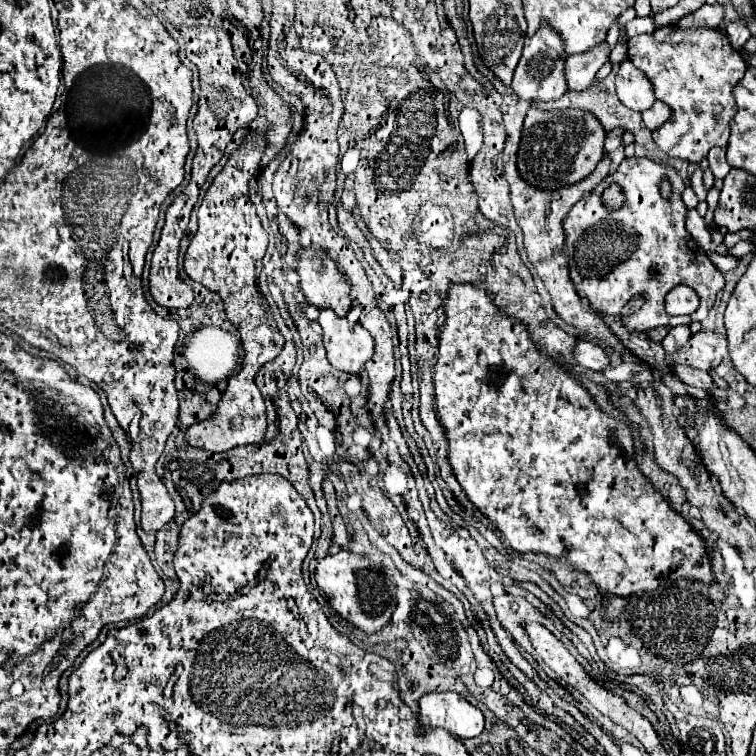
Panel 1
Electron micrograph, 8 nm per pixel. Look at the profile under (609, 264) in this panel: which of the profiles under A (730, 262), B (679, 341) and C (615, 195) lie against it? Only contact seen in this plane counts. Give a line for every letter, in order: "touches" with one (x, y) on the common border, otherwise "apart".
A: touches (714, 265)
B: touches (679, 325)
C: touches (622, 191)

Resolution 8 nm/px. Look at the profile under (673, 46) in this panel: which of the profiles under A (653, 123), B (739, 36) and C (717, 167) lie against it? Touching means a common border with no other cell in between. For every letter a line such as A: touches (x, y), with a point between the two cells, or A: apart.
A: touches (670, 116)
B: touches (731, 45)
C: touches (713, 147)

